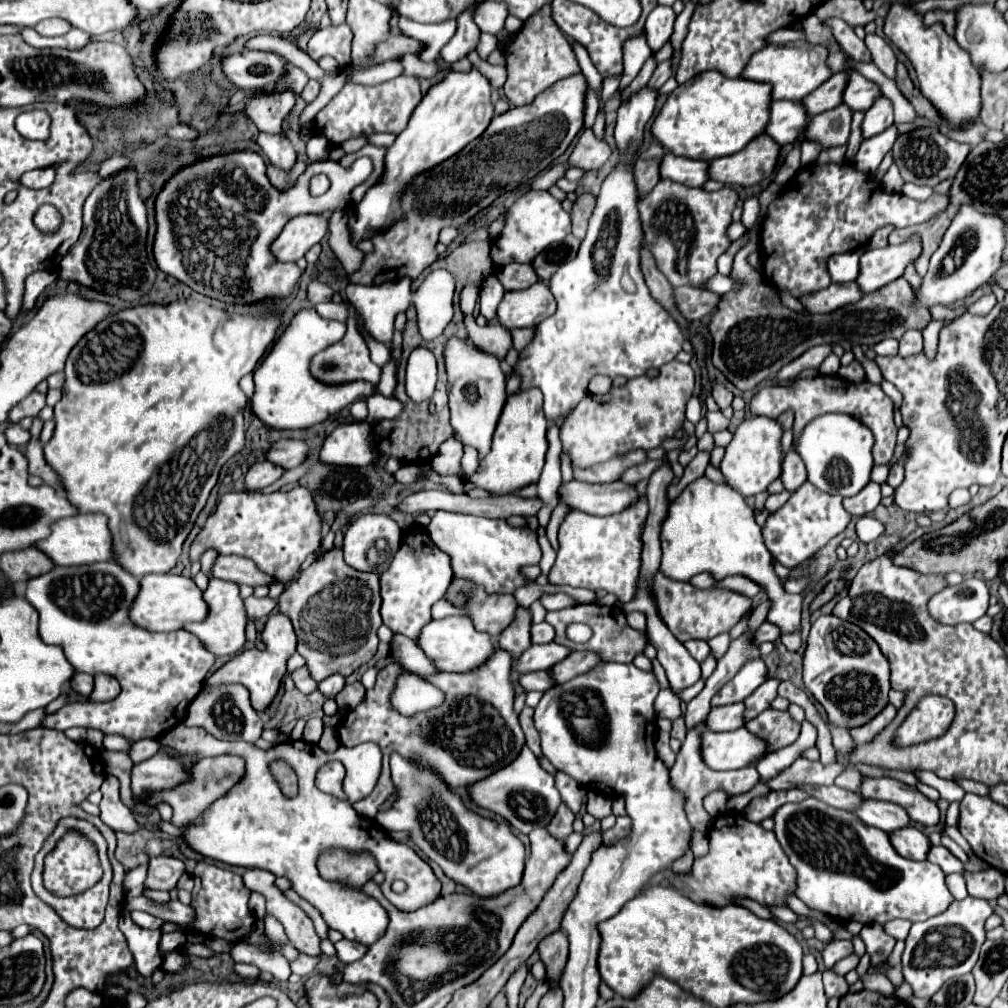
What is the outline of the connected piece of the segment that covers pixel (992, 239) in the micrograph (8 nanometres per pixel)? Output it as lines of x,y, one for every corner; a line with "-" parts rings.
962,206
950,228
946,230
938,250
930,258
930,268
922,278
920,288
914,292
912,306
916,308
932,308
936,304
958,306
968,296
974,294
996,268
1002,266
1002,250
1004,250
1004,222
998,216
982,214
974,206

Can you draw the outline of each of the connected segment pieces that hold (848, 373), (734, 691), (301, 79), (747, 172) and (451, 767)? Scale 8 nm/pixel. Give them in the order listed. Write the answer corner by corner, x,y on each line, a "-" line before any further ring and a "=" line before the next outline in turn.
854,360
850,366
842,366
842,368
838,370
838,376
844,378
844,380
848,380
848,382
862,382
862,380
864,380
864,370
862,370
862,366
=
756,658
748,662
728,684
720,688
720,692
712,698
712,706
728,706
744,702
764,680
766,680
766,664
762,662
762,658
=
292,67
286,77
286,82
284,82
284,84
278,84
276,90
286,90
286,88
290,88
290,90
294,90
294,92
300,94
300,90
304,90
308,81
309,78
302,69
=
760,134
744,150
736,152
736,156
712,160
708,172
712,180
728,186
754,186
774,174
778,158
780,144
776,144
768,134
=
498,648
484,666
468,674
440,672
436,676
426,676
432,684
446,692
446,702
440,708
416,714
414,718
400,716
390,706
390,692
398,674
398,664
390,664
380,670
376,686
366,690
364,702
350,710
338,726
338,738
344,746
374,742
382,750
382,774
374,792
354,804
354,810
370,820
376,816
378,806
396,792
388,768
392,750
426,768
434,768
450,784
450,788
468,788
474,782
488,778
492,772
512,764
526,744
518,714
514,710
514,684
510,676
512,656
508,652

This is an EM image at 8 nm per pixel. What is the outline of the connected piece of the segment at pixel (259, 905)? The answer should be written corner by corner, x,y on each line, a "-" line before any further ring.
252,892
250,894
250,900
248,900
248,908
258,916
262,918
264,916
264,896
260,892

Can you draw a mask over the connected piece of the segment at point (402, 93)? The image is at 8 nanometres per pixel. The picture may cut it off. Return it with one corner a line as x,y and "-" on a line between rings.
402,76
402,78
394,78
388,80
384,84
376,84
376,86
360,86
360,84
346,84
330,102
326,108
322,108
316,118
316,132
324,134
330,144
342,144
348,138
358,138
358,136
366,136
372,132
392,132
392,134
400,134
412,112
416,110
416,106
420,104
422,96
420,96
420,86
418,86
418,78
412,76

